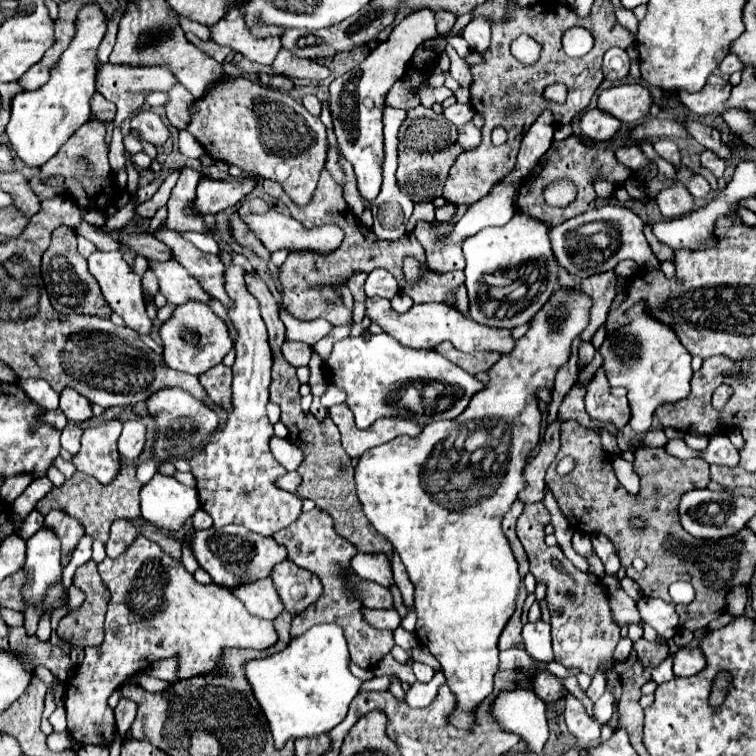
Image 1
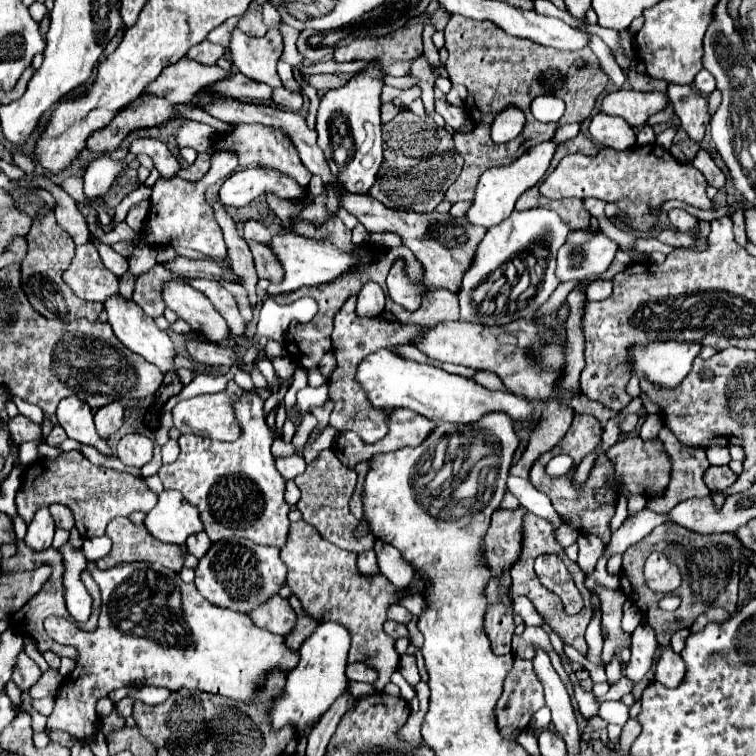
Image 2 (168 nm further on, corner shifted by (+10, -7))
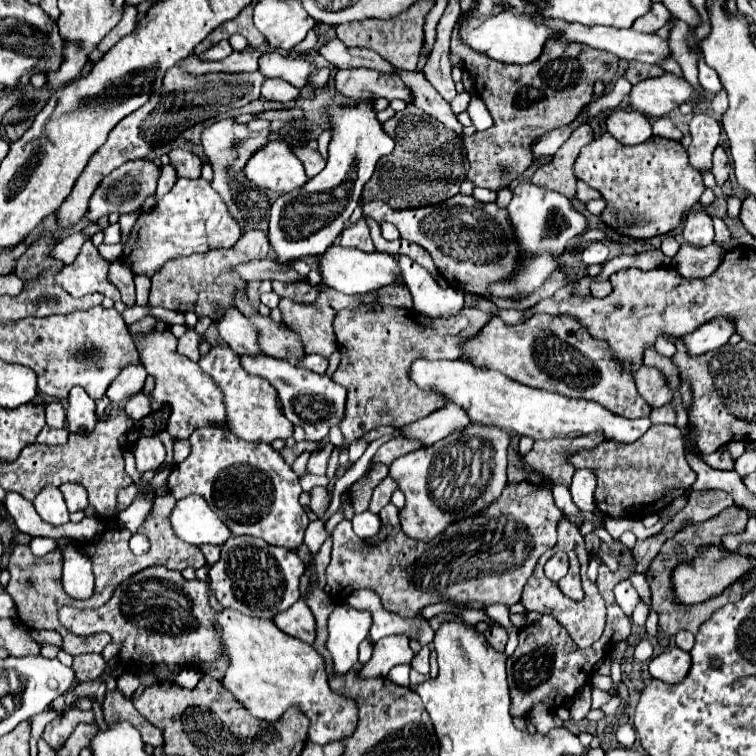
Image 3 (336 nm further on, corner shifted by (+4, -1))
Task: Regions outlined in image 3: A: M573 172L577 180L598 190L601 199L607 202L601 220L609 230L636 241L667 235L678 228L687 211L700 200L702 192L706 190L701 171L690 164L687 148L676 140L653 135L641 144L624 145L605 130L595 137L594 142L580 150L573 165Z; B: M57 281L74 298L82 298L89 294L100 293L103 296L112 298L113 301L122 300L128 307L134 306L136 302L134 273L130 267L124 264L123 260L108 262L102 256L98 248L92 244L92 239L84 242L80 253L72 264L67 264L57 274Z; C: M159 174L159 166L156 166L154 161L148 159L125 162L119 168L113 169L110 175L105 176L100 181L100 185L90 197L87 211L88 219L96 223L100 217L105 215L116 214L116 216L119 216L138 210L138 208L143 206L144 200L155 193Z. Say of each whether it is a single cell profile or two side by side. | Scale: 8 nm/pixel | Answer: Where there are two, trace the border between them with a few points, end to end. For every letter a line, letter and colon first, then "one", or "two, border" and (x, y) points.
A: one
B: two, border (111, 262), (107, 271), (107, 278), (120, 293), (121, 298)
C: one

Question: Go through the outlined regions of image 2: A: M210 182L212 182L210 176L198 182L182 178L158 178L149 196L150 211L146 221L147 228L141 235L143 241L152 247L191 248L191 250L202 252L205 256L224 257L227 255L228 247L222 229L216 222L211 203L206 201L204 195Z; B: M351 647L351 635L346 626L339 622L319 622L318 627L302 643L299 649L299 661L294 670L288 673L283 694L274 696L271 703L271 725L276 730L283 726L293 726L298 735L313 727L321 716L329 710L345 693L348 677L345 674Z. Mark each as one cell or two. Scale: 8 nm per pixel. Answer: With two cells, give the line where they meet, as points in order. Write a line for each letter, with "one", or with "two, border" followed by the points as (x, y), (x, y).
A: one
B: one

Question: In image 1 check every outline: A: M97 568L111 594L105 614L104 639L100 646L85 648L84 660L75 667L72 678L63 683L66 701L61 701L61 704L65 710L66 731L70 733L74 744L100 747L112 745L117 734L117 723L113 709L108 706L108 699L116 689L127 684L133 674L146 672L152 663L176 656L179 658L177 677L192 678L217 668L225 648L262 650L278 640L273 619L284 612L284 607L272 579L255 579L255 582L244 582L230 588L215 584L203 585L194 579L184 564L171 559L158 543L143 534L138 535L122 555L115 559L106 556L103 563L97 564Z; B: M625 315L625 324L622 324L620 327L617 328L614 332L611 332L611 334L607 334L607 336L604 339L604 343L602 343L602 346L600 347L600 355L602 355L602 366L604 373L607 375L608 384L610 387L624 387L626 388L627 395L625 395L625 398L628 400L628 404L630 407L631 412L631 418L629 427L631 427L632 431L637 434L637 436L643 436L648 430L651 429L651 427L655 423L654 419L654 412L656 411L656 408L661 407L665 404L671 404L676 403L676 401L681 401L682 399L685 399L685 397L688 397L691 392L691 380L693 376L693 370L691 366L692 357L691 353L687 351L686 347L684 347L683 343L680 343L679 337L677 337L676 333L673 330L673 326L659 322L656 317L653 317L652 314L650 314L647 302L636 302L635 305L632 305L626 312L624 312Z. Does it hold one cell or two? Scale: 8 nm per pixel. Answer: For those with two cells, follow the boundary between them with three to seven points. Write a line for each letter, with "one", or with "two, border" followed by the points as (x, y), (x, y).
A: two, border (229, 588), (252, 615), (272, 620)
B: one

